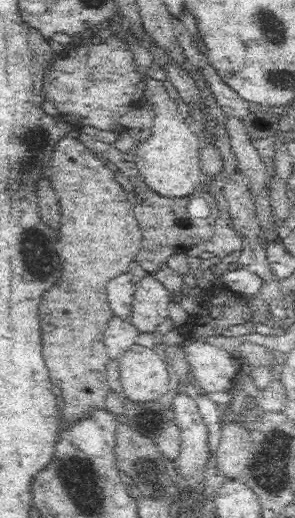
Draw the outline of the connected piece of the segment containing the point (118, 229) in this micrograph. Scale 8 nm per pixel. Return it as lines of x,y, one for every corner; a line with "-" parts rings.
63,135
56,141
54,149
50,151
47,170
62,213
60,239
56,241
55,247
62,267
60,279
46,289
38,301
40,353
48,369
50,384
59,387
61,396
65,398
62,420
64,425
67,425
81,420
92,410
105,408
106,396
109,394
105,373
108,372
110,359
105,355
102,337
114,317
107,302
107,285
111,279
122,275
136,259
142,236
131,199
124,188
114,180
114,172
88,152
87,147
76,137

